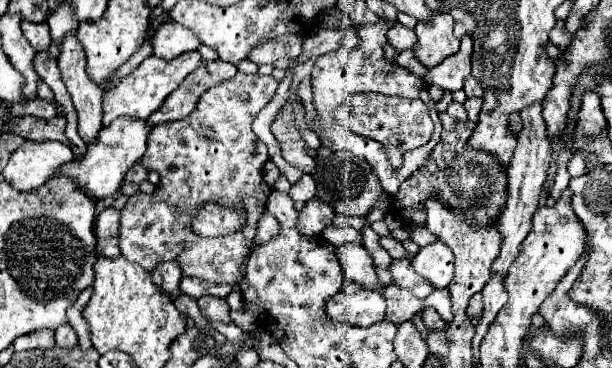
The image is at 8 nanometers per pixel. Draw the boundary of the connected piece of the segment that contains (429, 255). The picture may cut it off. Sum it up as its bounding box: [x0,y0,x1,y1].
[412,241,454,289]

